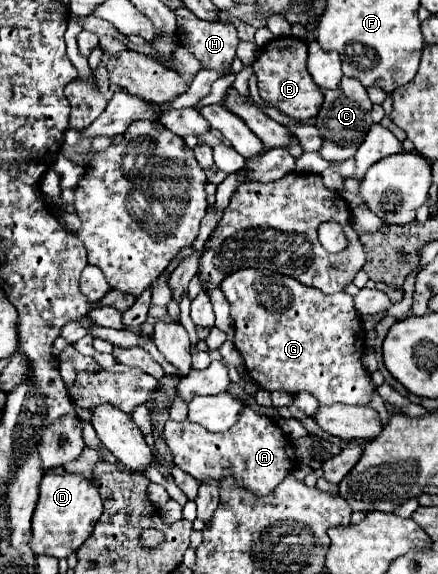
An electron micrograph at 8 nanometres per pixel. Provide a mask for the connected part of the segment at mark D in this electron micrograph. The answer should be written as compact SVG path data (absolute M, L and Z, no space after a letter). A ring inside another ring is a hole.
M46 474L40 482L40 496L36 502L36 510L32 516L32 552L68 558L74 554L90 536L98 518L102 516L102 498L92 482L78 474Z

